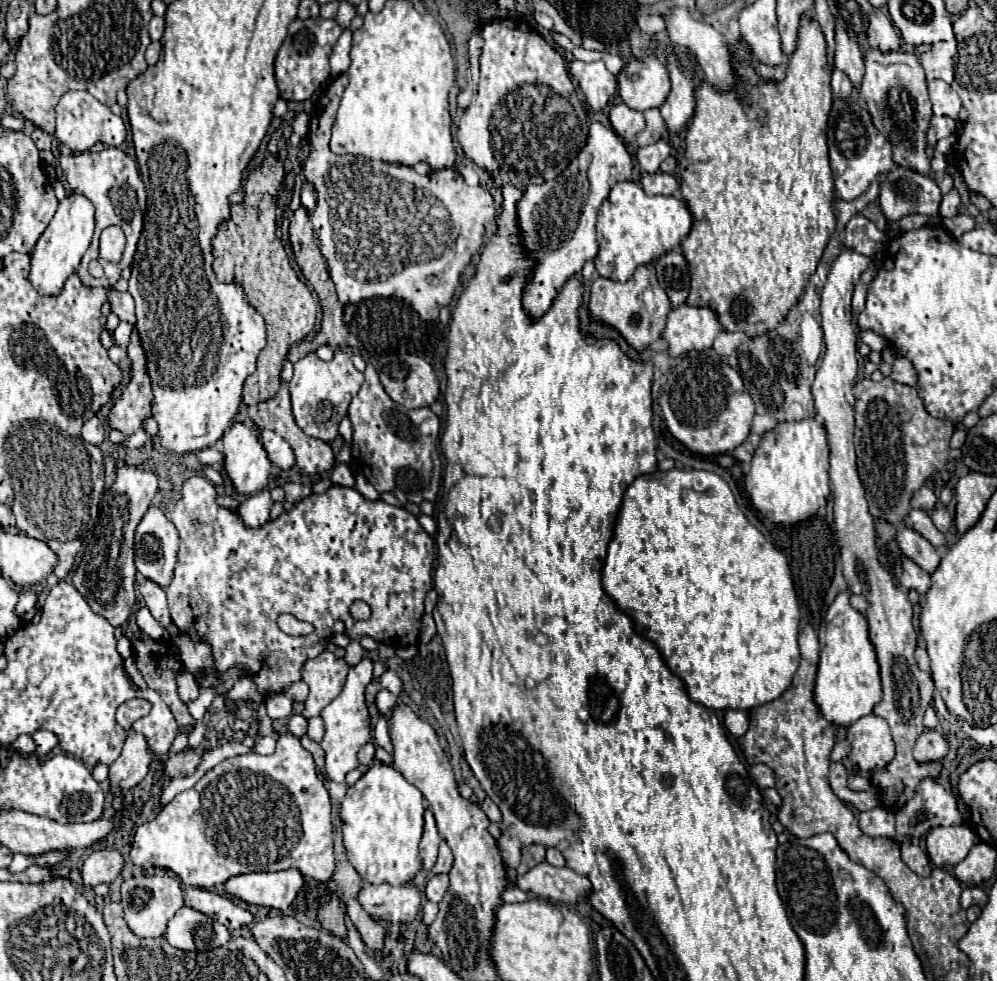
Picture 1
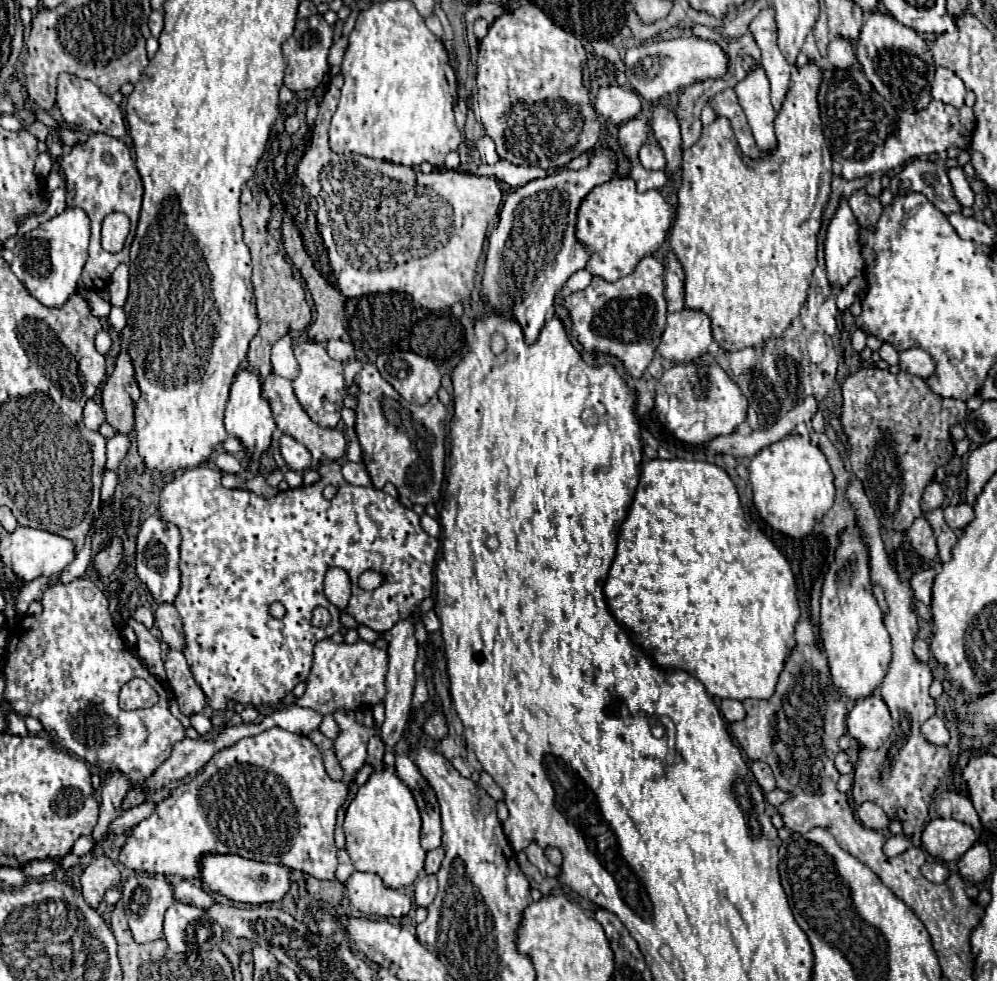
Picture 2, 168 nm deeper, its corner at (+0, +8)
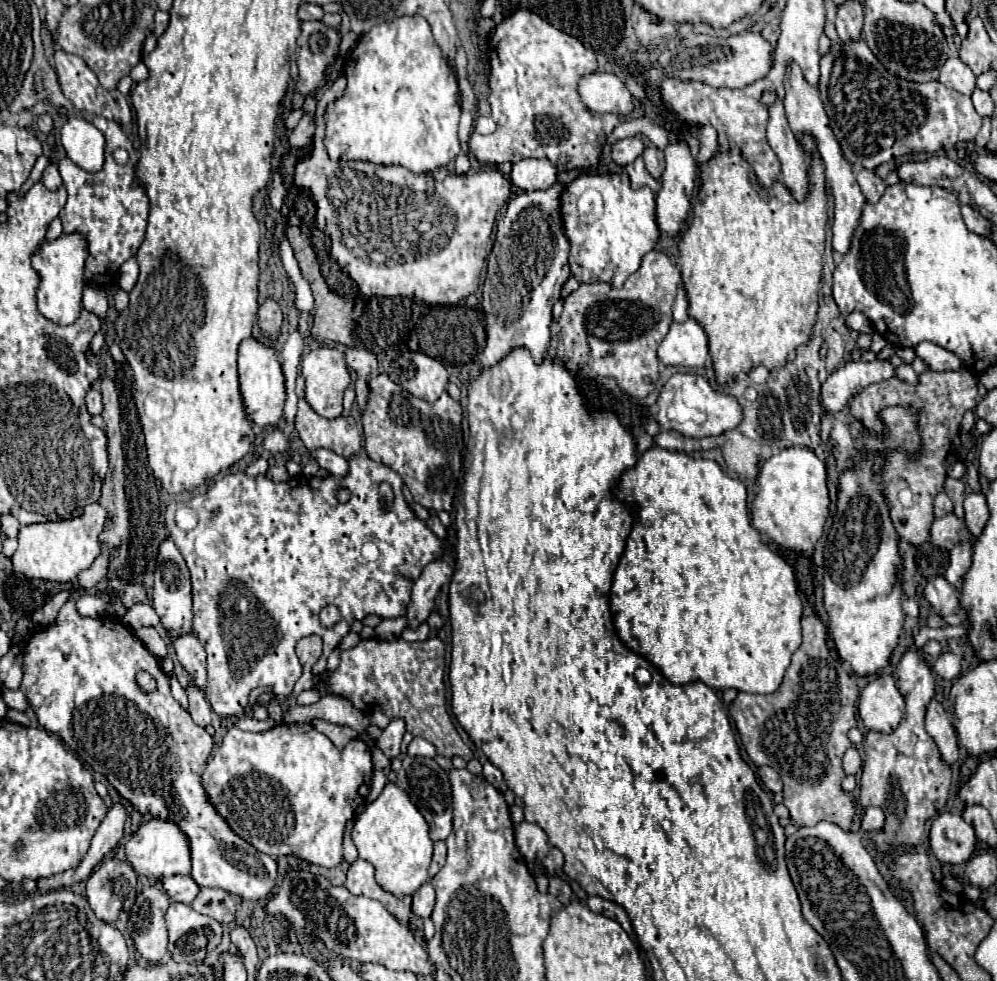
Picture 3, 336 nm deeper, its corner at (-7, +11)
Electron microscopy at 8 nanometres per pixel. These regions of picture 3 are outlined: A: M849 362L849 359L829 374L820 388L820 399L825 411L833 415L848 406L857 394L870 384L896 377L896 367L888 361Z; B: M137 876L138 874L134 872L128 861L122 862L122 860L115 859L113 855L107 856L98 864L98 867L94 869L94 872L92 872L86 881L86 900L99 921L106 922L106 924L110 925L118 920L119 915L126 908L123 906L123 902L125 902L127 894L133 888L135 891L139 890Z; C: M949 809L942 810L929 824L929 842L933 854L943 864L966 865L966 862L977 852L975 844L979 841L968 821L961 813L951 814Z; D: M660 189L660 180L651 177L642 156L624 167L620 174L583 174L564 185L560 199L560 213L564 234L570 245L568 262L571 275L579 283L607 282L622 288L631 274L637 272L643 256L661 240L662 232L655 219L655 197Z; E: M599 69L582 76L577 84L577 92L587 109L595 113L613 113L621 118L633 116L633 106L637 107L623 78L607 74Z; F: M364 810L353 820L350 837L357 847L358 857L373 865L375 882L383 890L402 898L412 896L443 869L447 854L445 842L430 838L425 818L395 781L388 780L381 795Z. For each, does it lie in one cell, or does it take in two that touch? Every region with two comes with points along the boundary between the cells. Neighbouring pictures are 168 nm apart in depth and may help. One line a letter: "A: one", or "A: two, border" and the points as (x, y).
A: one
B: one
C: one
D: two, border (625, 170), (629, 183), (634, 188), (646, 185), (655, 194)
E: one
F: two, border (434, 841), (431, 860), (427, 868), (430, 877)

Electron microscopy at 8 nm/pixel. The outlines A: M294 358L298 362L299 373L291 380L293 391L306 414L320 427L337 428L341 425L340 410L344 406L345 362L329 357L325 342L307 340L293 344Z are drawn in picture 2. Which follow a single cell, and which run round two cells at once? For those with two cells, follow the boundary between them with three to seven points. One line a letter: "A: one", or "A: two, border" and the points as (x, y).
A: one

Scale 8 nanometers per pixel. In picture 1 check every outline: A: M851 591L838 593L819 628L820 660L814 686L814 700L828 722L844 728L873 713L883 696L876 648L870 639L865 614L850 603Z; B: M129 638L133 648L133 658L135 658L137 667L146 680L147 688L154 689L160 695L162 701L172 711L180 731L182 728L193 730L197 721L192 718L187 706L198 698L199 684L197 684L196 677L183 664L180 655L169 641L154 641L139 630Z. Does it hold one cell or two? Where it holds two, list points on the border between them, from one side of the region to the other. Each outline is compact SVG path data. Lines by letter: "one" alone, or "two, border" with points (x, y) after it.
A: one
B: two, border (184, 665), (175, 677), (175, 683), (177, 696), (186, 706)

